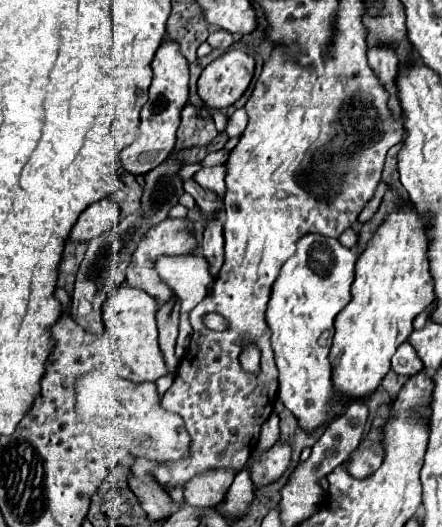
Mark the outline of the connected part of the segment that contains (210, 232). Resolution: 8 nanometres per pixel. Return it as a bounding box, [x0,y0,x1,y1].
[202,217,224,279]

